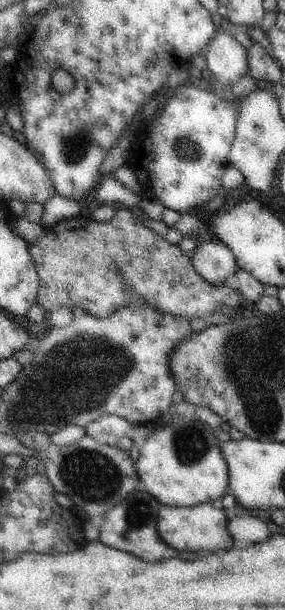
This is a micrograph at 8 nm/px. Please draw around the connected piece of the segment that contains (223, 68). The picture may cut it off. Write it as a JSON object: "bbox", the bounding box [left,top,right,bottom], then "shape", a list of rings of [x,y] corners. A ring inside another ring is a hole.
{"bbox":[204,32,248,89],"shape":[[[219,32],[204,51],[207,59],[207,70],[205,74],[213,75],[217,81],[224,85],[225,89],[237,84],[241,78],[248,74],[247,50],[234,38]]]}

